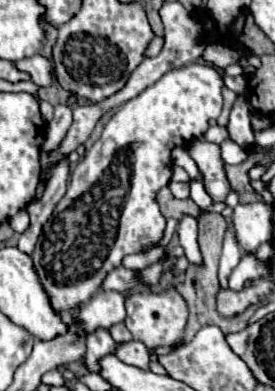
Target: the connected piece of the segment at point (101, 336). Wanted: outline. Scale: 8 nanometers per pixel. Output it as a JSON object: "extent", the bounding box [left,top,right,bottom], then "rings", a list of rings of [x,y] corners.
{"extent":[85,328,115,372],"rings":[[[97,328],[97,332],[85,334],[85,346],[87,346],[87,354],[85,354],[87,368],[91,372],[99,372],[97,362],[101,356],[111,354],[115,350],[115,340],[109,336],[109,332],[105,328]]]}

